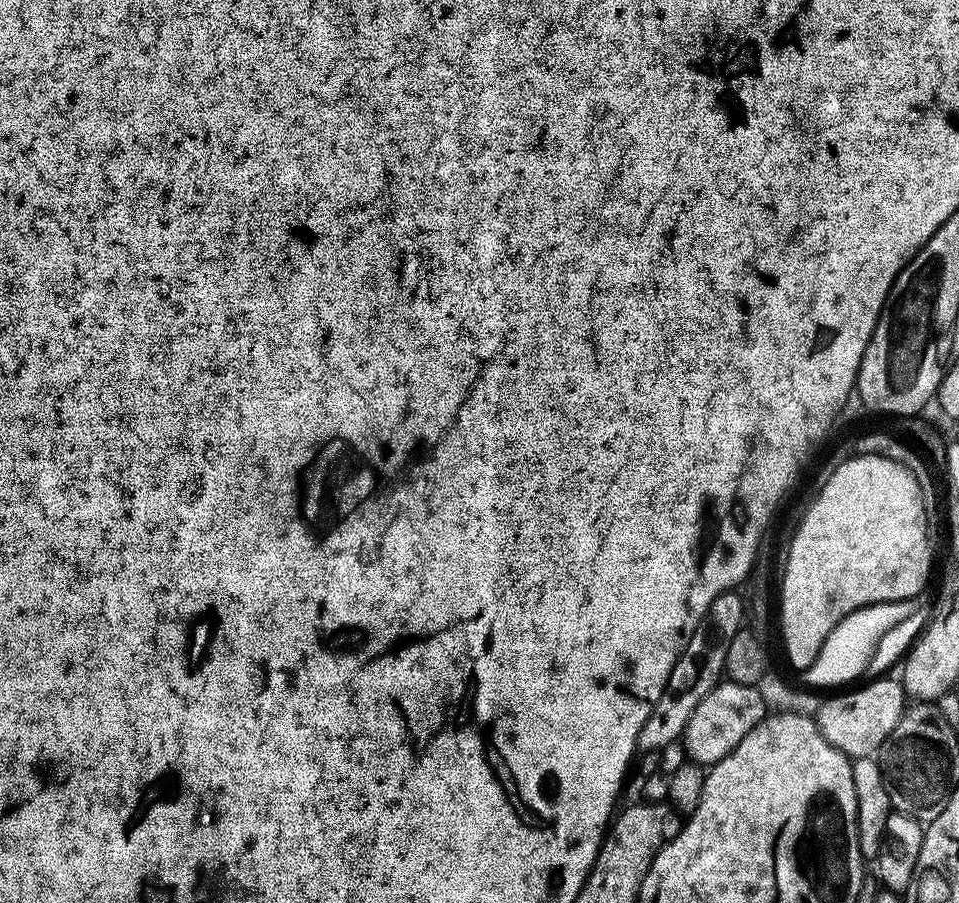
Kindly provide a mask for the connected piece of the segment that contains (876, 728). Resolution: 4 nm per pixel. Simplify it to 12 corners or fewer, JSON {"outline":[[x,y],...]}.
{"outline":[[899,679],[832,696],[819,732],[849,758],[879,753],[906,711]]}

